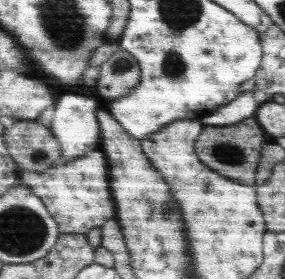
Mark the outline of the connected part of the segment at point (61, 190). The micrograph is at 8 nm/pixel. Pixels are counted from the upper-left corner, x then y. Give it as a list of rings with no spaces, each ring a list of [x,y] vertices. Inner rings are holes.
[[[102,150],[84,154],[77,163],[64,166],[58,170],[48,170],[40,173],[23,171],[21,181],[38,194],[48,211],[59,223],[62,234],[86,235],[88,230],[103,226],[114,216],[114,203],[110,187],[111,166]]]

